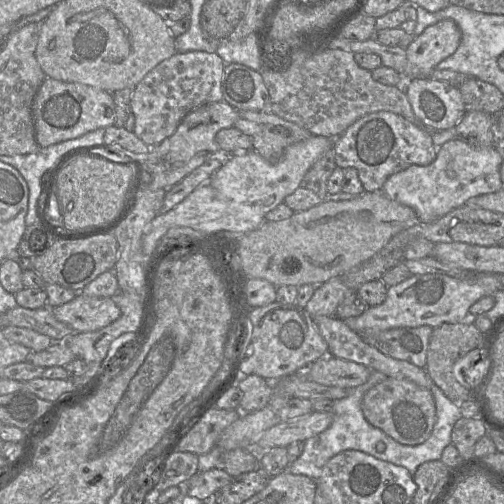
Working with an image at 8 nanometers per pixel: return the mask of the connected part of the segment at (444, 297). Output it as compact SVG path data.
M431 273L424 275L411 275L405 281L388 287L386 300L378 305L369 307L356 318L356 333L370 329L389 330L394 328L414 328L423 325L436 328L444 323L459 323L470 319L470 307L479 299L493 296L497 291L503 290L499 280L493 274L479 274L474 280L459 280L446 274Z

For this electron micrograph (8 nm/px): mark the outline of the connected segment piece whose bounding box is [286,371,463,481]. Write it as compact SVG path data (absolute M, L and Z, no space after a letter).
M371 371L367 382L353 389L346 398L334 400L331 425L323 432L304 441L301 455L288 465L286 470L295 475L305 475L312 480L318 480L323 467L335 455L345 450L358 450L377 459L406 468L413 475L417 468L428 461L440 460L443 450L452 443L451 432L455 423L463 417L459 403L450 400L443 391L432 381L431 392L436 406L436 421L430 437L422 444L416 446L403 445L392 439L384 431L371 425L362 412L361 402L367 391L378 383L387 379L380 371Z

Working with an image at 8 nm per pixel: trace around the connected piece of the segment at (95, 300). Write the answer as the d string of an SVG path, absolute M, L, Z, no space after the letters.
M80 292L71 301L52 308L52 313L74 332L99 330L121 316L112 297L87 296Z

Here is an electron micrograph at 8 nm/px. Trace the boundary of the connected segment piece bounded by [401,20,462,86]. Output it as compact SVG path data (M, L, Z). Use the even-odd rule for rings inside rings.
M441 20L428 26L407 47L407 65L402 76L404 86L417 78L430 77L437 65L453 55L462 33L453 20Z

